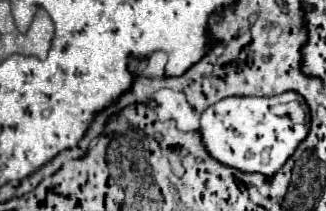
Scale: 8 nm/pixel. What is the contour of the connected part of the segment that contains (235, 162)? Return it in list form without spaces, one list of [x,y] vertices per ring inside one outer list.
[[[286,91],[286,93],[280,93],[280,95],[272,95],[272,97],[228,97],[228,99],[222,99],[220,103],[210,105],[200,115],[200,135],[202,135],[204,149],[210,153],[212,159],[216,159],[218,163],[222,163],[226,167],[238,169],[242,173],[260,173],[266,179],[272,179],[272,175],[276,175],[276,171],[294,155],[298,145],[308,135],[308,125],[294,123],[288,115],[278,115],[276,113],[278,105],[290,103],[298,97],[300,95],[294,93],[294,91]]]

